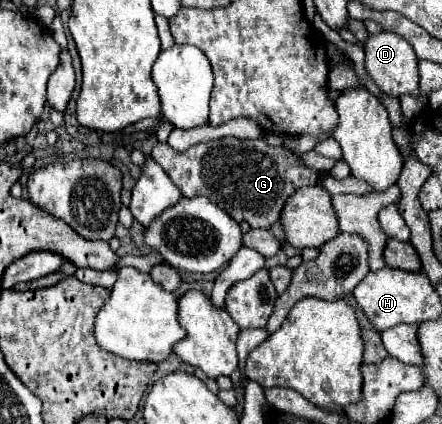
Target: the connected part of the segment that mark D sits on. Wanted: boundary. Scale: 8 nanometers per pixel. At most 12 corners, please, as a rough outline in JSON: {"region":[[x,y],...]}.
{"region":[[395,32],[365,42],[365,72],[387,96],[419,96],[413,46]]}

